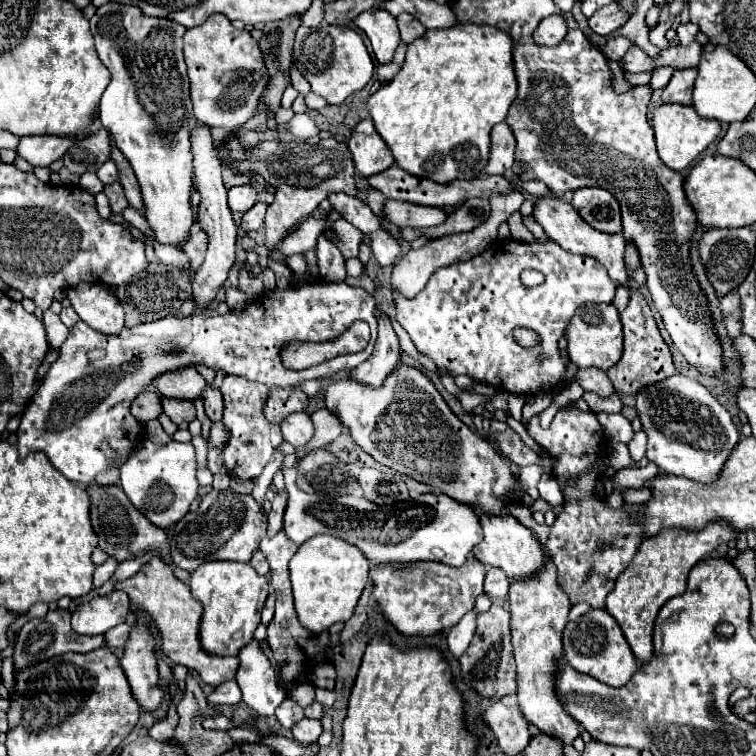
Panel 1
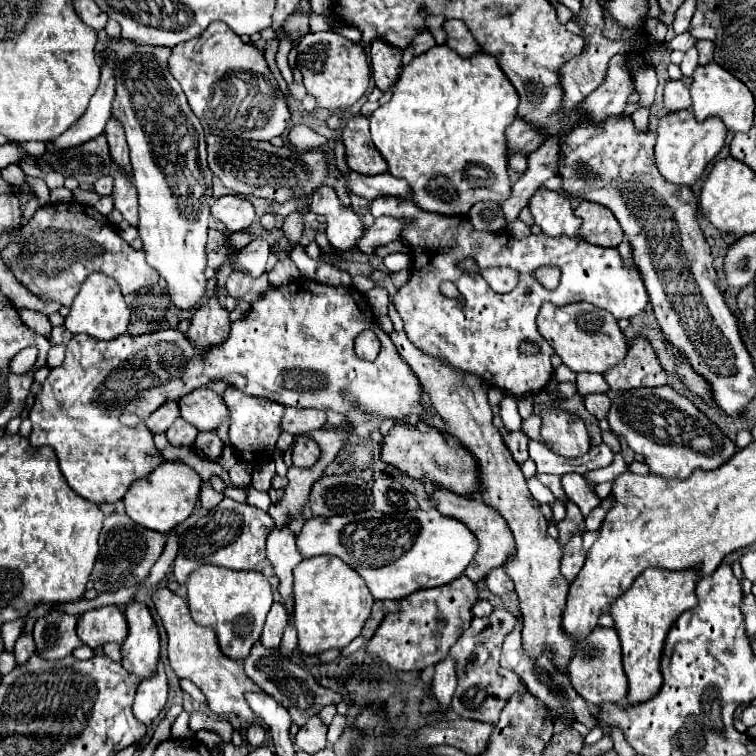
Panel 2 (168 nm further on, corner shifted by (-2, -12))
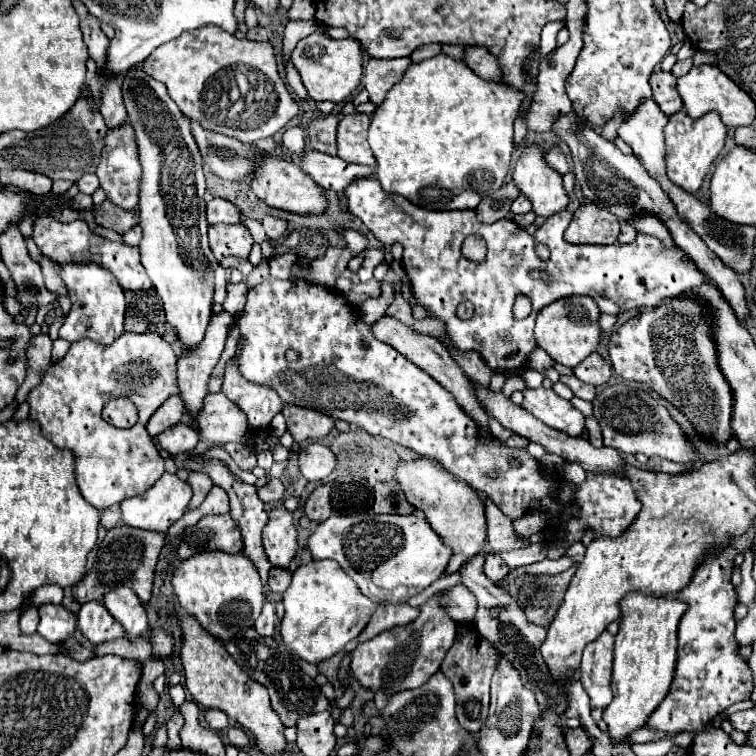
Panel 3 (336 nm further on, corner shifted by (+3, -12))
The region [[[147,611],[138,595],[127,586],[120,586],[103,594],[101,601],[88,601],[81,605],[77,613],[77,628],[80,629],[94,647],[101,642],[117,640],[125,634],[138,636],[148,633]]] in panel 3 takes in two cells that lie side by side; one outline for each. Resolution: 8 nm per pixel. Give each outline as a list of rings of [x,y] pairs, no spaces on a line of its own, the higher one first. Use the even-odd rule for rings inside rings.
[[[120,586],[110,589],[103,594],[101,601],[115,620],[123,626],[127,635],[138,636],[148,633],[147,611],[131,588]]]
[[[88,601],[81,605],[77,613],[77,628],[94,647],[126,634],[123,626],[104,607],[103,601]]]

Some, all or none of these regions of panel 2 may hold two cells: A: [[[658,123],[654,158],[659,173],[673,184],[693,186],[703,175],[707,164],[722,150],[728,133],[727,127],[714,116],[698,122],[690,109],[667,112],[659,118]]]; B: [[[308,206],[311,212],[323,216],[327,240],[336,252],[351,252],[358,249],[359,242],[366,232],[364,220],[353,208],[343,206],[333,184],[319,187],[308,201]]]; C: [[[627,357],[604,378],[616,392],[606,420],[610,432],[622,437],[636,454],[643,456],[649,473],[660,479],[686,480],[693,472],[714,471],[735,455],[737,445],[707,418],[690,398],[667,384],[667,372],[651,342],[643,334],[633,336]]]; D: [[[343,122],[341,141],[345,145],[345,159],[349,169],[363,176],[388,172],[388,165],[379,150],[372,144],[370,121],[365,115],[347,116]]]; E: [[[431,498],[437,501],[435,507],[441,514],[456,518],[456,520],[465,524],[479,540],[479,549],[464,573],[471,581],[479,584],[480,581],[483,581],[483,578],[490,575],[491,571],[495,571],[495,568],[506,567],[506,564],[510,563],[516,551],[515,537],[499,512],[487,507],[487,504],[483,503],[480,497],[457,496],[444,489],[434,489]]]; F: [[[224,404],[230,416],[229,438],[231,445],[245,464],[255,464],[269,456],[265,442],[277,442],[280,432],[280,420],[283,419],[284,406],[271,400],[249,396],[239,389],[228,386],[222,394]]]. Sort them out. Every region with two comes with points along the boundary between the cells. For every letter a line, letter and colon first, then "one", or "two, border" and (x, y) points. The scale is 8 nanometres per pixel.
A: one
B: one
C: two, border (667, 384), (655, 387), (635, 387), (616, 393)
D: one
E: one
F: one

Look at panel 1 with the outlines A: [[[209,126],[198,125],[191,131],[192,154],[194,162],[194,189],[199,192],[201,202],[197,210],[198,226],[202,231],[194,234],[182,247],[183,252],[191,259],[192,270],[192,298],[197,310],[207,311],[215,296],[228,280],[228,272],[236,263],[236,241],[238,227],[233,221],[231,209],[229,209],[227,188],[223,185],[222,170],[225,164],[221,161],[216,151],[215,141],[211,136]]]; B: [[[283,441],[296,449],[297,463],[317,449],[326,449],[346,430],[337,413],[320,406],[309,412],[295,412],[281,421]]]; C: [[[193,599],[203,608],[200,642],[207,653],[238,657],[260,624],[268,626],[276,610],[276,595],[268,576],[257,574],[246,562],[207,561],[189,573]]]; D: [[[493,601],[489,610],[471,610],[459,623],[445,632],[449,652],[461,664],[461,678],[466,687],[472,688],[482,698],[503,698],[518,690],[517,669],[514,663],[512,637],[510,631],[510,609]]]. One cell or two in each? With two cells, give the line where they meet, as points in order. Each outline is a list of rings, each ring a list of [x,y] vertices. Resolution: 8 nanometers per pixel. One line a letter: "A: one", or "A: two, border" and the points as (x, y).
A: two, border (202, 231), (207, 237), (207, 248), (202, 262), (193, 274)
B: two, border (310, 414), (313, 435), (305, 445), (296, 449)
C: two, border (271, 590), (262, 607), (260, 623)
D: two, border (477, 612), (475, 614), (475, 629), (472, 638), (466, 650), (458, 659)

